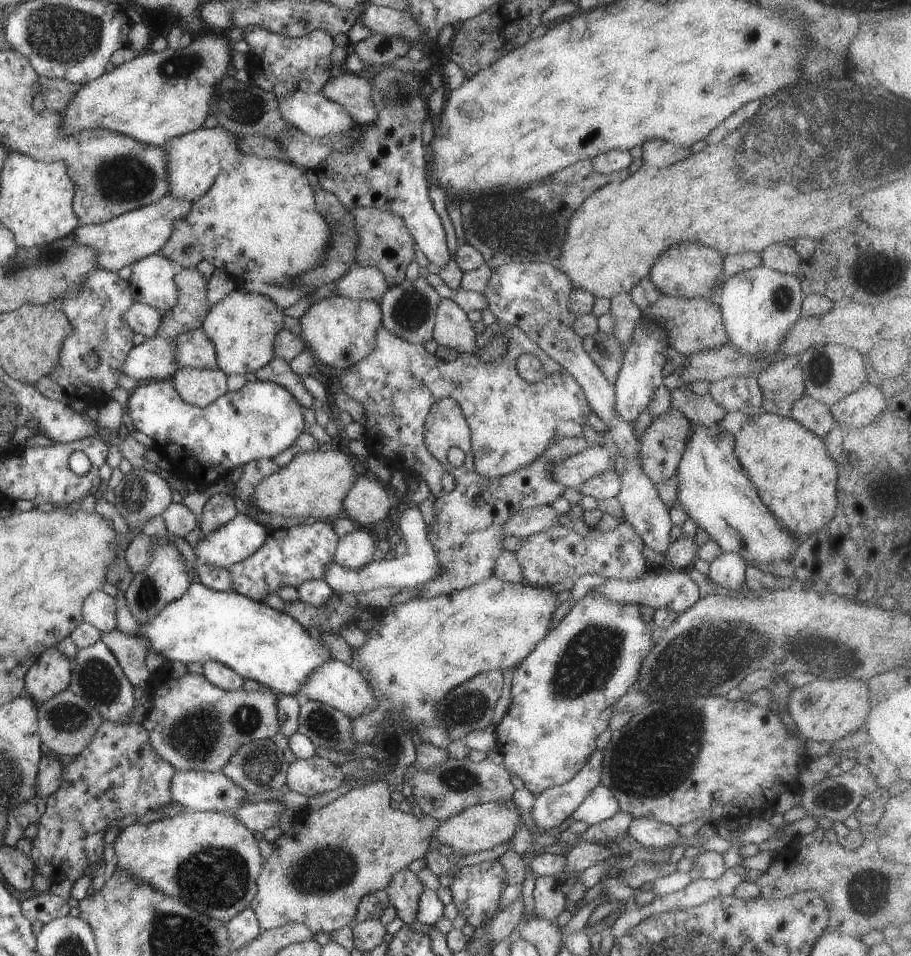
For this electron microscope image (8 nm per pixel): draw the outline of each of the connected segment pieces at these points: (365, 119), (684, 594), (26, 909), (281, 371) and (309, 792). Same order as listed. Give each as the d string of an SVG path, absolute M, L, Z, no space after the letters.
M340 72L324 85L322 92L328 100L340 104L358 127L378 118L378 110L372 104L371 80L365 73Z
M649 568L644 575L634 580L620 580L609 578L601 586L596 586L591 592L596 595L606 596L610 602L622 602L622 604L634 604L650 606L650 608L669 608L680 614L694 606L700 598L698 584L690 578L687 570L664 570Z
M43 891L22 902L22 914L25 914L28 920L40 920L44 924L65 917L69 912L68 901L50 891Z
M274 357L266 366L260 368L255 372L258 381L270 381L280 386L283 386L302 407L313 409L315 398L312 396L306 386L304 386L304 380L300 378L299 374L294 374L290 363L286 360Z
M318 755L308 760L297 759L289 764L287 786L307 798L335 790L346 776L330 759Z

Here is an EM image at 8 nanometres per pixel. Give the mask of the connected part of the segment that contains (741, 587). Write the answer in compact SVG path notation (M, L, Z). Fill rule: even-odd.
M723 552L710 563L707 576L712 582L724 588L737 590L746 597L749 594L749 588L746 585L747 565L746 560L739 554Z

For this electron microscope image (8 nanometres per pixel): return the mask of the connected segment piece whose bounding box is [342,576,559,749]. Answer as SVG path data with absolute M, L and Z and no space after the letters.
M491 576L484 582L452 594L435 596L430 600L415 597L398 604L396 608L386 608L380 624L368 632L368 640L360 648L342 647L346 660L346 652L353 652L352 659L347 661L362 670L376 698L374 710L352 720L354 740L360 744L370 744L374 742L376 734L380 734L382 739L406 724L404 730L410 733L416 730L421 742L446 749L451 740L438 718L439 703L452 688L481 672L508 670L520 664L552 630L549 626L558 606L558 596L550 587L532 586L526 582L514 584Z

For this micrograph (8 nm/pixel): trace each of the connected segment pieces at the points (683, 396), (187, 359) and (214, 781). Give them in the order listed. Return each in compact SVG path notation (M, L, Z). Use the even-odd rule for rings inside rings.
M684 383L671 391L671 408L682 412L693 424L712 426L718 424L727 413L723 406L716 404L710 393L696 395Z
M201 328L180 334L176 340L176 368L218 369L216 348Z
M177 770L170 784L172 801L192 811L236 812L242 804L248 804L250 795L219 771Z

